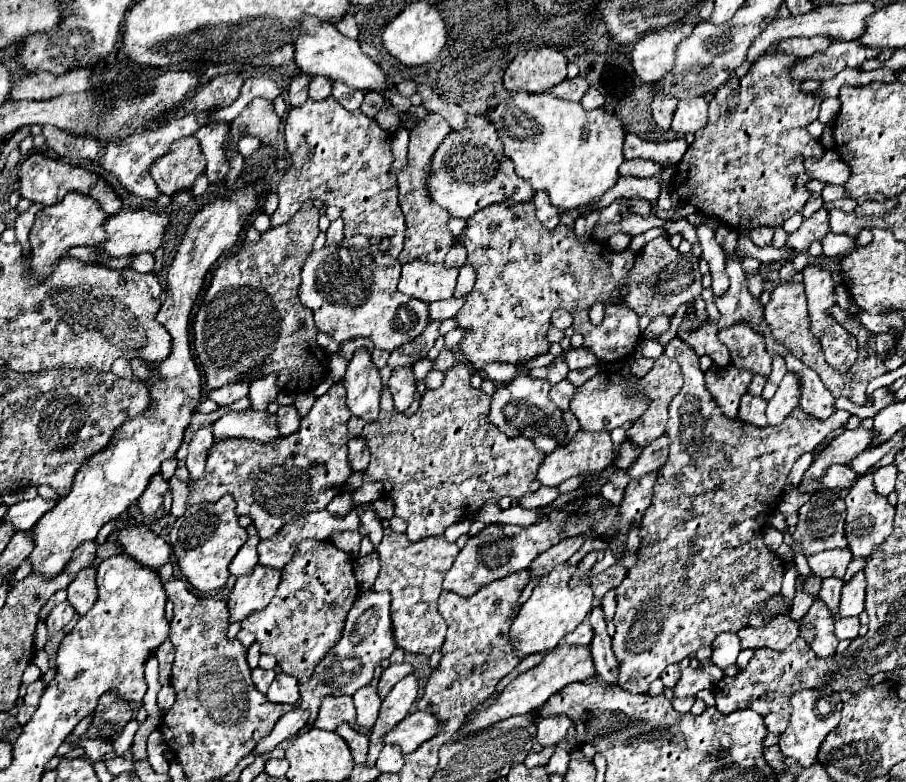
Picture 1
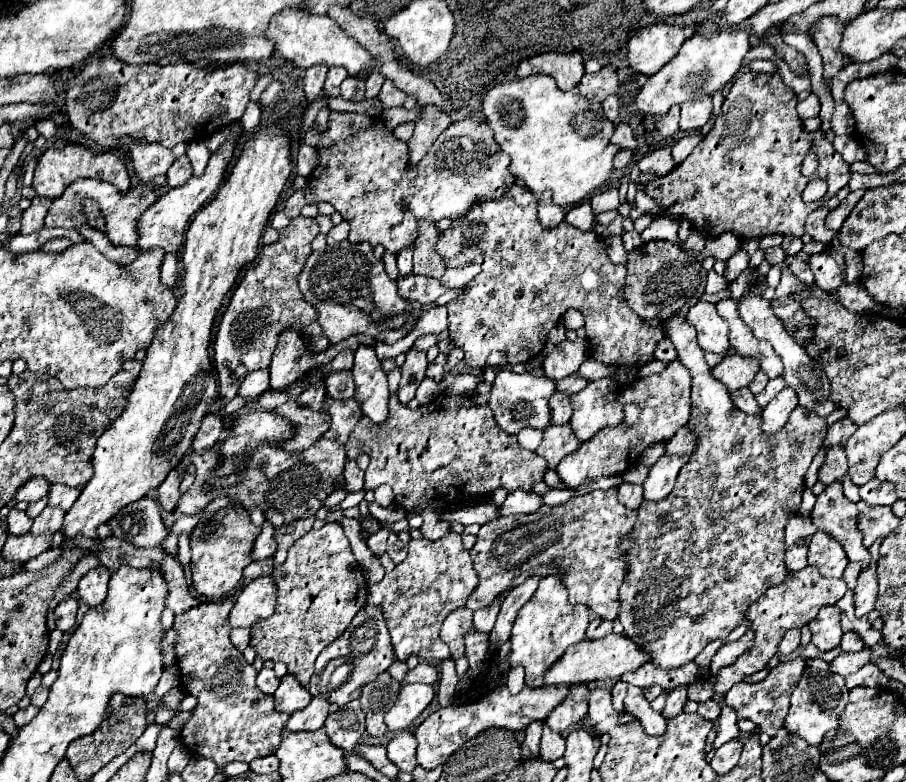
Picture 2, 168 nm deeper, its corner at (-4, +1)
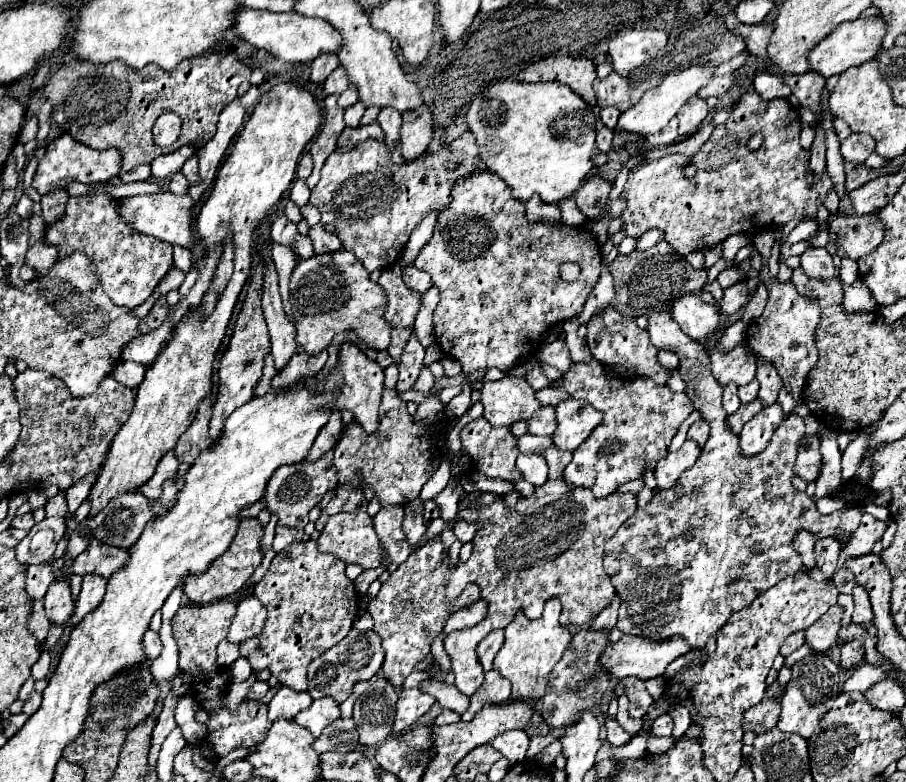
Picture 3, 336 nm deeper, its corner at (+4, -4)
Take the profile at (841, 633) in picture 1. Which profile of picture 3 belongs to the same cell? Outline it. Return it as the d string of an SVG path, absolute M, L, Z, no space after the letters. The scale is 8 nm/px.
M848 641L840 649L840 667L842 669L854 669L864 661L864 645L862 641Z

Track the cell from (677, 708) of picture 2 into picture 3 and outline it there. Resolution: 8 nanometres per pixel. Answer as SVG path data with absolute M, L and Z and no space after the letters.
M666 713L666 715L658 717L658 719L652 723L652 733L654 733L656 737L670 737L670 735L672 735L672 727L674 727L672 717Z

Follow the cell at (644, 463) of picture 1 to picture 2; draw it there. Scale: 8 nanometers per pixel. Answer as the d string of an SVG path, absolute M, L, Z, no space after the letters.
M688 426L680 428L670 440L666 440L666 454L690 454L694 450L694 434L690 432Z

